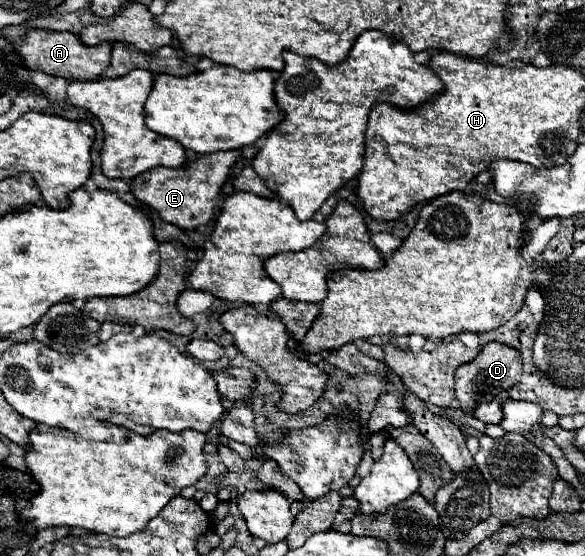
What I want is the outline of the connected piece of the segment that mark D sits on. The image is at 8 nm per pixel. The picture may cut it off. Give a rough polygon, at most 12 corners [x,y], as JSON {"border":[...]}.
{"border":[[487,343],[455,371],[465,413],[521,379],[515,347]]}

